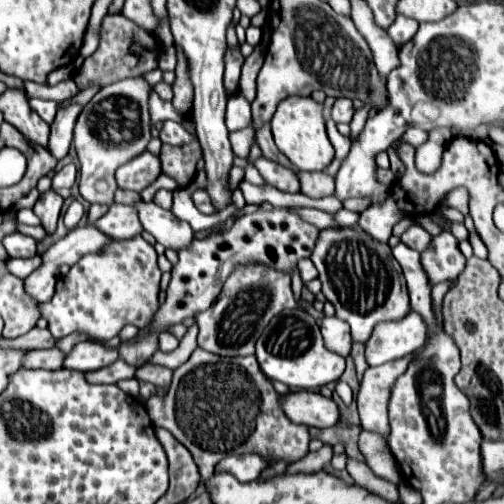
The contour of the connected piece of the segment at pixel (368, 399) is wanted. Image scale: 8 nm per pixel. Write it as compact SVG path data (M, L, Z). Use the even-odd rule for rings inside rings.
M416 351L412 355L406 355L404 359L396 359L392 363L380 365L380 367L368 367L360 381L360 391L356 395L356 403L358 403L362 429L370 431L370 433L378 433L384 441L388 439L388 427L390 427L388 425L388 395L392 393L392 383L396 383L396 379L406 371L408 361L412 361L414 355L416 355Z

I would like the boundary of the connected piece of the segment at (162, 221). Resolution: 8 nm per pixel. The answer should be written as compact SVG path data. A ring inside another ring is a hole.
M138 203L136 209L144 231L148 231L166 249L180 251L192 243L192 227L186 221L176 219L172 211L166 211L156 203Z

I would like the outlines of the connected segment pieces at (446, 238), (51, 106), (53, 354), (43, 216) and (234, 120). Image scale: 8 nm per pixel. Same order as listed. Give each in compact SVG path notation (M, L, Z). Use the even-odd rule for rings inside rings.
M442 231L422 253L420 265L424 267L424 273L428 273L428 283L436 285L444 279L456 279L464 269L466 259L458 249L458 239L452 233Z
M30 99L30 107L46 121L52 123L54 115L56 115L56 103L54 101L44 101L44 99Z
M36 349L30 351L24 359L24 367L28 369L60 369L64 363L64 353L60 349Z
M50 189L50 191L42 193L38 203L34 205L34 213L40 217L42 227L46 229L48 235L52 235L56 231L56 223L58 223L58 217L60 217L62 203L64 203L64 199L56 191Z
M234 93L226 107L226 125L230 131L246 129L252 123L250 117L250 103L244 99L244 95Z

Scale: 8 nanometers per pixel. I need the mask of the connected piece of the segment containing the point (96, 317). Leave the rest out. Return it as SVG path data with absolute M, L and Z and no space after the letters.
M136 235L134 239L108 244L100 255L84 255L64 277L58 278L52 299L42 303L40 311L56 339L76 331L96 339L112 339L128 323L136 327L146 327L150 323L160 307L158 291L160 269L156 251Z

